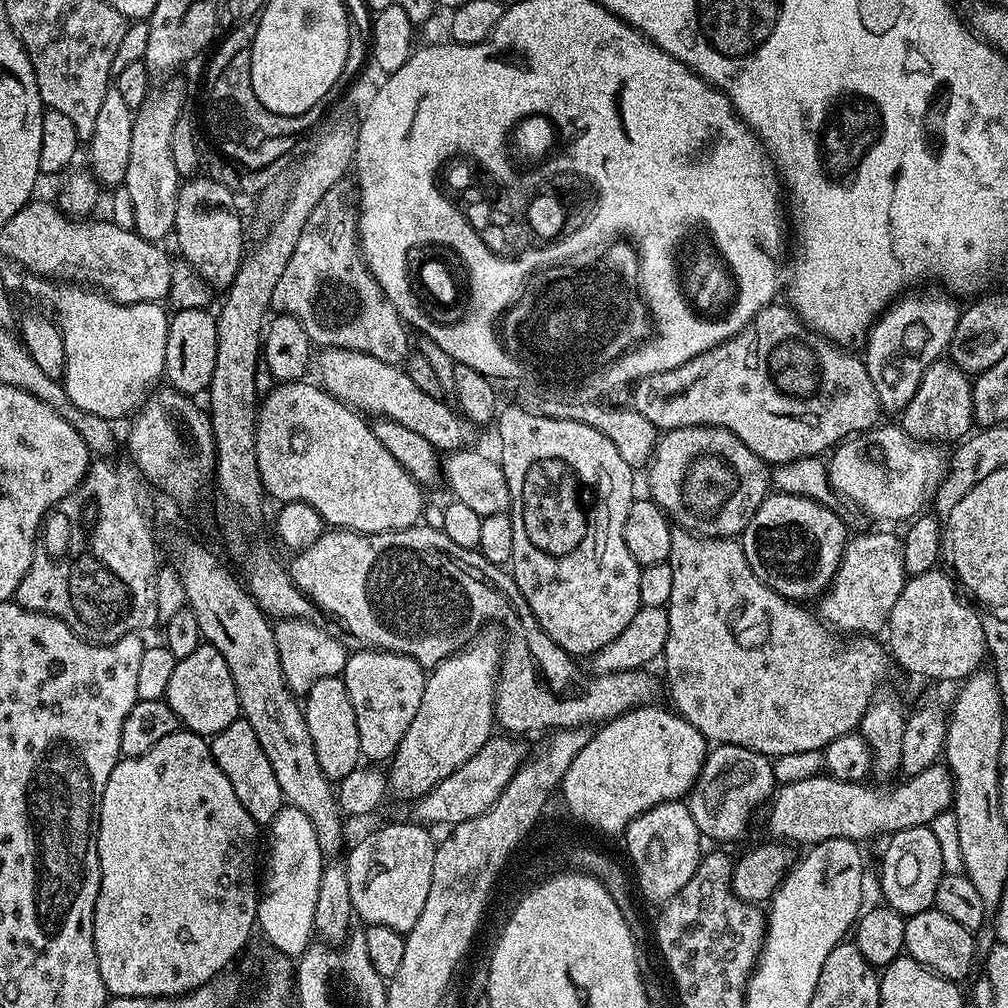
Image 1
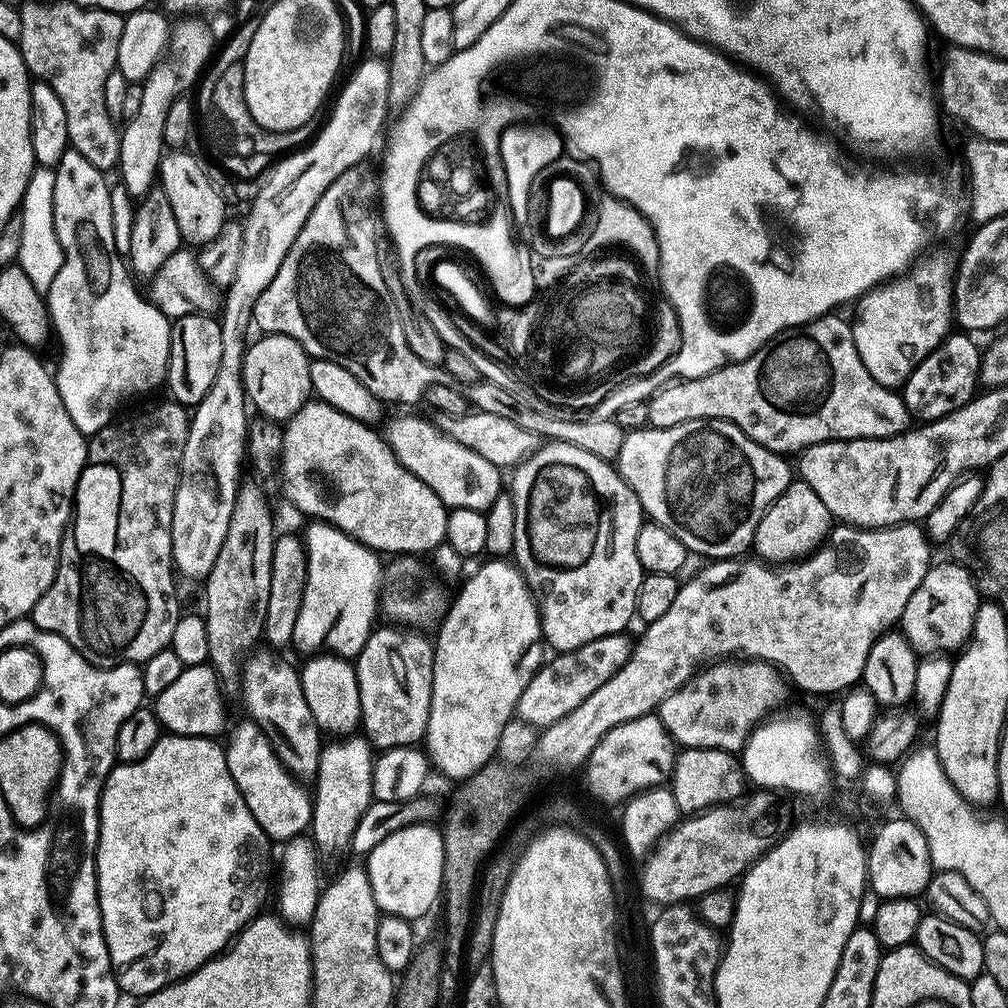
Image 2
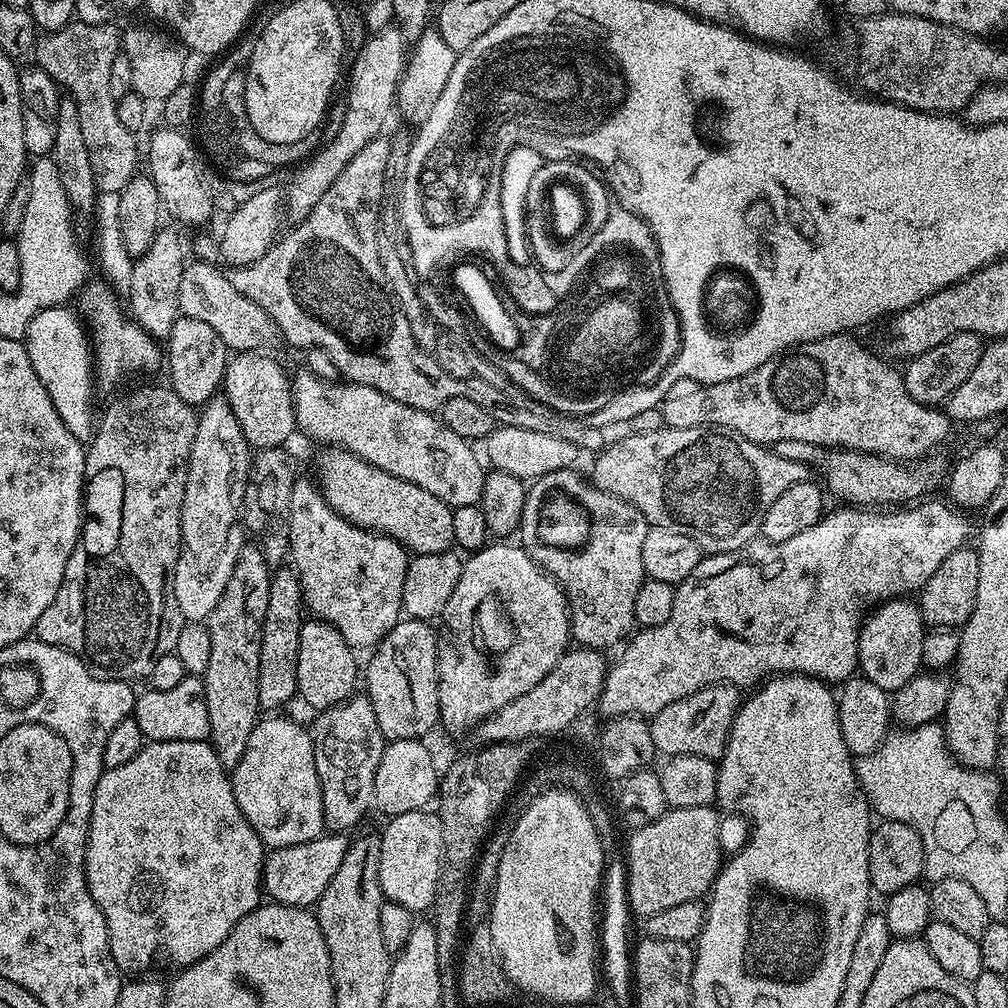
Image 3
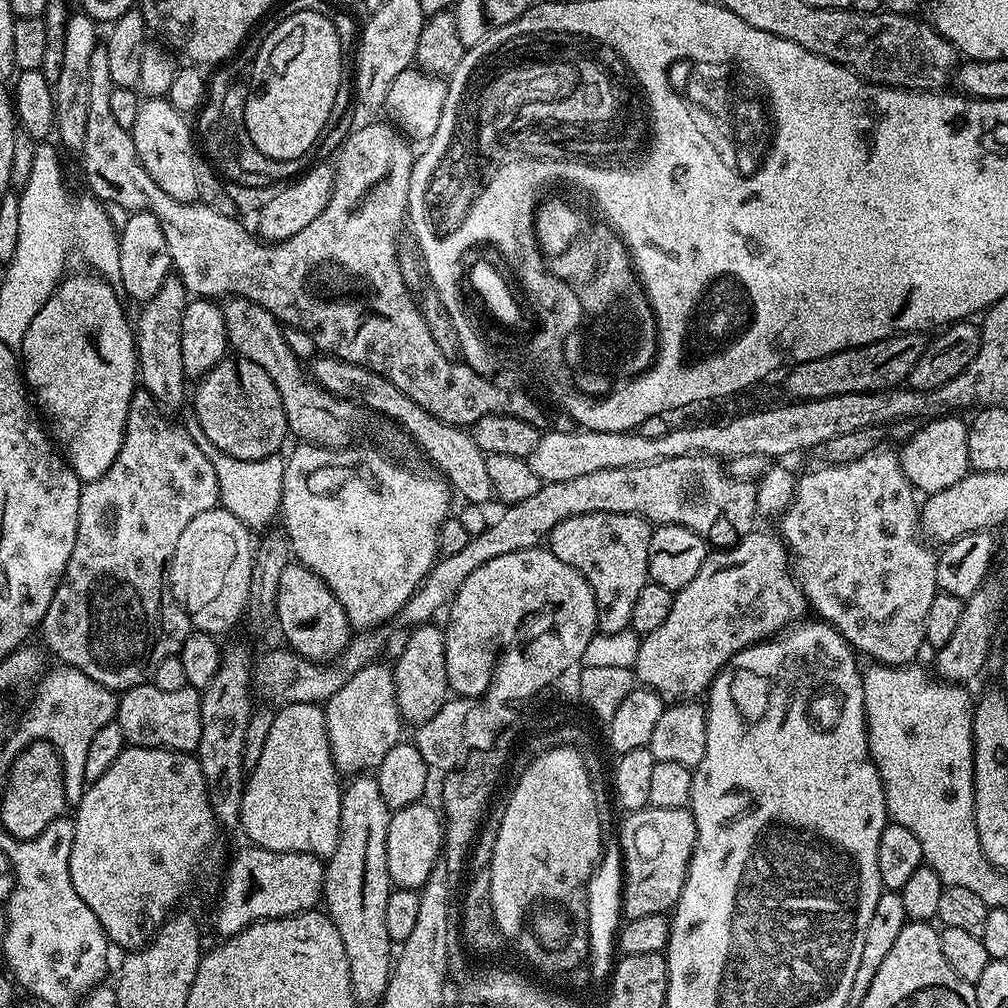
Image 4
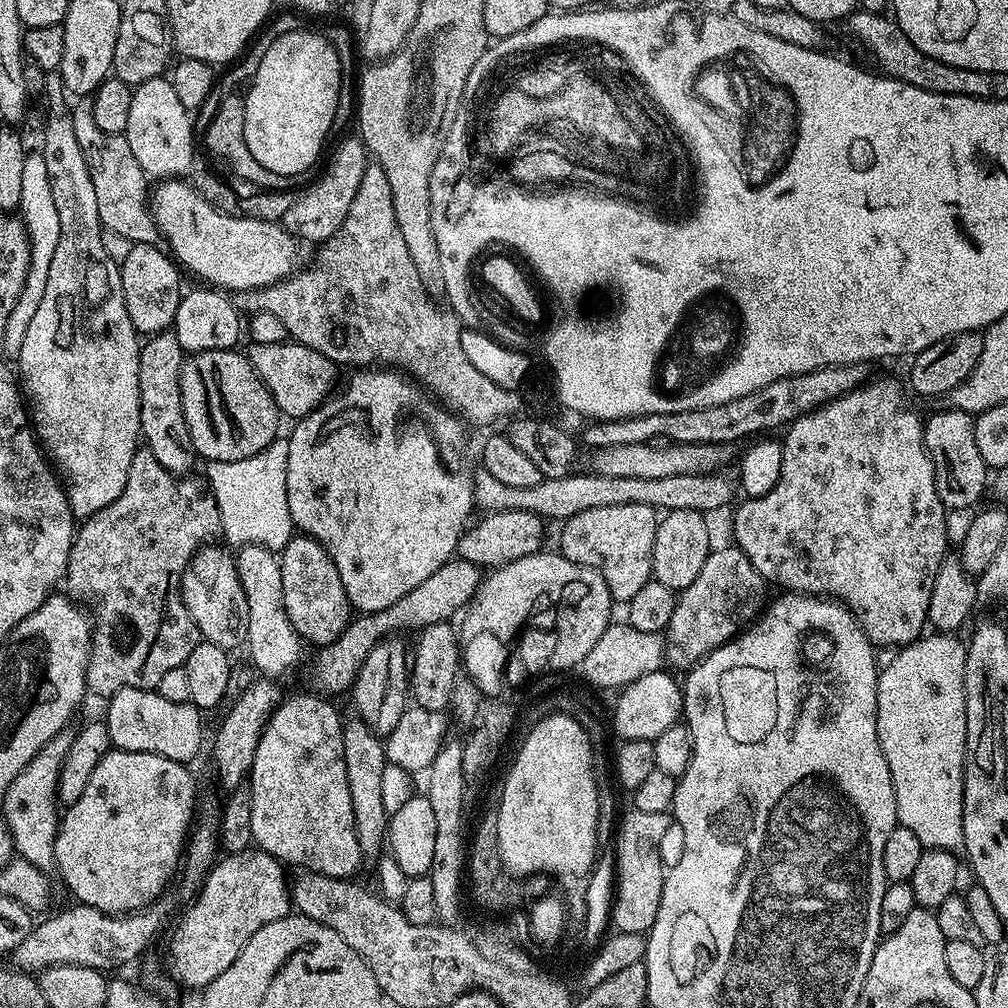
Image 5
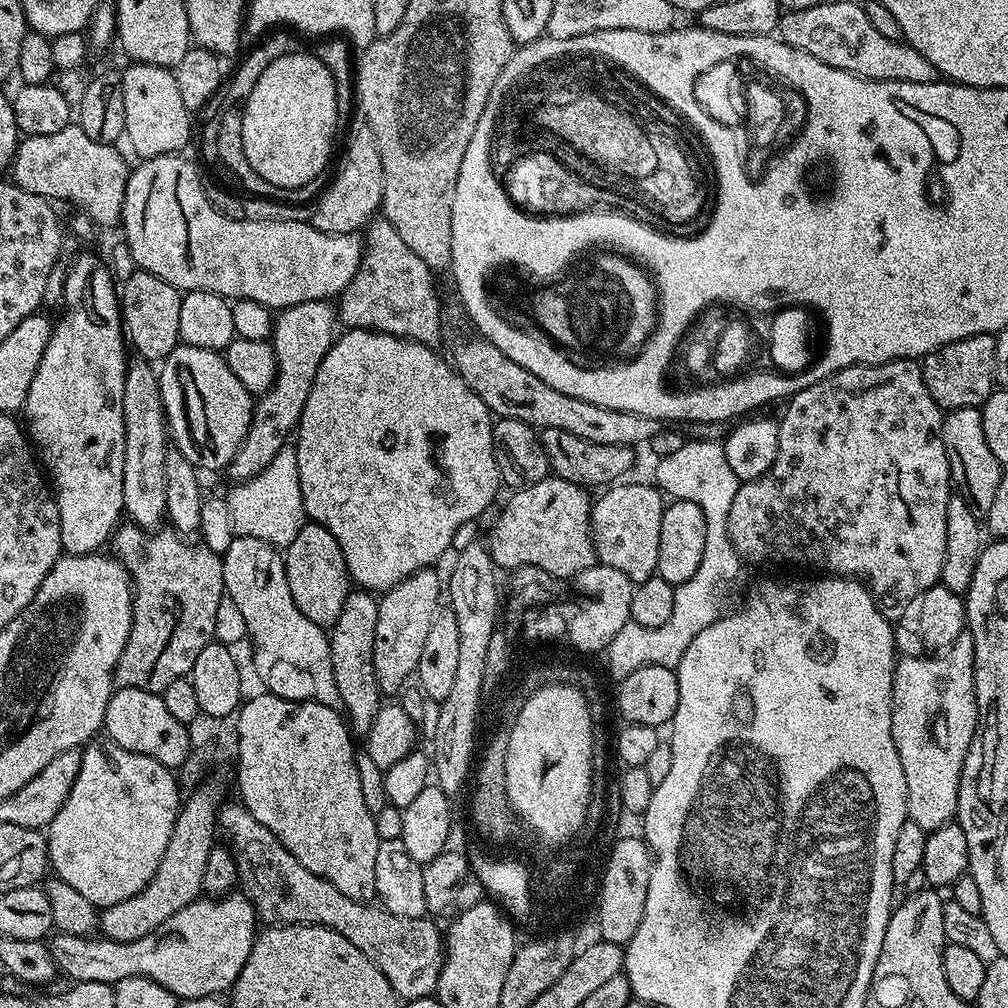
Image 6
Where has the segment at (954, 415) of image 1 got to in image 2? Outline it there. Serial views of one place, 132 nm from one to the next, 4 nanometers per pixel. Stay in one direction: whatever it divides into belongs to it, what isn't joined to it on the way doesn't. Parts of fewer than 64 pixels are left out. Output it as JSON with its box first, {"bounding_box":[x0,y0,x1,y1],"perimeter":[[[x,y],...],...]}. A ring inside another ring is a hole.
{"bounding_box":[902,334,982,422],"perimeter":[[[950,334],[947,336],[922,363],[916,366],[915,370],[910,374],[908,381],[902,385],[904,405],[908,408],[909,417],[916,419],[917,416],[917,421],[920,422],[941,420],[942,417],[949,416],[954,410],[958,410],[962,406],[969,404],[972,397],[977,395],[982,355],[981,345],[976,345],[975,342],[972,341],[975,339],[973,339],[971,335],[956,335],[957,334]]]}

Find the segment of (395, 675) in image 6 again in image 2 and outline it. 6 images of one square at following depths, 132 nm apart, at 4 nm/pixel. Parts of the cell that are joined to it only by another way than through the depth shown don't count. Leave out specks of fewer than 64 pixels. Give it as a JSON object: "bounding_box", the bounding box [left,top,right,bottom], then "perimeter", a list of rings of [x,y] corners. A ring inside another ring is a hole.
{"bounding_box":[310,734,374,861],"perimeter":[[[353,734],[320,749],[320,761],[314,777],[316,792],[312,801],[310,839],[325,861],[336,860],[351,849],[354,830],[362,822],[362,814],[372,805],[372,766],[374,749],[367,739]]]}

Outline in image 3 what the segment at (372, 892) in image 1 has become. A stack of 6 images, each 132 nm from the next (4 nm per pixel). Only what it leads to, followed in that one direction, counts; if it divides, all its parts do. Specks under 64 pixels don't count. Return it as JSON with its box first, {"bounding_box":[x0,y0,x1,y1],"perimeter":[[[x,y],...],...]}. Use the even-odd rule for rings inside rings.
{"bounding_box":[378,810,442,914],"perimeter":[[[421,810],[410,814],[398,814],[387,821],[384,832],[379,833],[380,861],[378,862],[378,882],[384,891],[385,900],[398,902],[414,914],[427,913],[435,900],[438,890],[438,876],[442,862],[442,822],[432,810]]]}

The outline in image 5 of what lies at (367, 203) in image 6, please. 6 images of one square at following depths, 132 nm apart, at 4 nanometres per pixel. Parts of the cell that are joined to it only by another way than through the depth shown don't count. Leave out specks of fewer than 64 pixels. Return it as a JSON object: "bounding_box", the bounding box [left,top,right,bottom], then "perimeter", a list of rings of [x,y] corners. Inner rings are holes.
{"bounding_box":[282,138,370,246],"perimeter":[[[359,138],[344,140],[336,148],[328,169],[316,176],[300,193],[301,196],[284,212],[282,223],[284,229],[301,242],[309,240],[312,246],[319,246],[331,238],[346,222],[350,214],[350,202],[354,202],[354,194],[358,194],[358,186],[362,186],[362,174],[366,174],[370,157],[364,141]]]}

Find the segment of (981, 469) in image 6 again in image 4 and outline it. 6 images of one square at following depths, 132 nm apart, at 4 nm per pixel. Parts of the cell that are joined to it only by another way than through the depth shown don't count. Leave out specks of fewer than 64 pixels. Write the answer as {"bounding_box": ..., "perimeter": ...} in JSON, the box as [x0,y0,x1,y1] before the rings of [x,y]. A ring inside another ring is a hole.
{"bounding_box":[899,414,970,494],"perimeter":[[[944,414],[939,418],[929,419],[929,424],[921,423],[917,427],[916,433],[909,440],[903,441],[902,447],[899,449],[900,469],[906,474],[906,478],[912,483],[913,489],[920,494],[931,494],[938,490],[946,490],[948,486],[954,486],[958,482],[962,482],[962,478],[968,475],[970,469],[970,450],[968,449],[968,424],[965,423],[959,415]]]}

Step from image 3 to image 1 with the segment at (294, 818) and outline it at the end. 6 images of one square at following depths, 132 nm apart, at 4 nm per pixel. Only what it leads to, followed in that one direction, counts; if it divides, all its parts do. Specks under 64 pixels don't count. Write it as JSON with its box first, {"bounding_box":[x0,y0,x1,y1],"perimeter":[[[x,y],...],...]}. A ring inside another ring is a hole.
{"bounding_box":[211,718,286,825],"perimeter":[[[243,718],[230,722],[226,730],[222,730],[217,736],[211,737],[212,761],[219,766],[222,774],[230,778],[230,786],[234,786],[234,794],[238,794],[238,802],[246,806],[250,818],[254,818],[257,825],[271,825],[272,819],[285,807],[286,801],[282,794],[282,786],[278,786],[278,778],[274,778],[274,766],[270,766],[270,758],[266,758],[266,750],[262,750],[262,742],[258,742],[258,734],[254,734],[254,726]]]}

